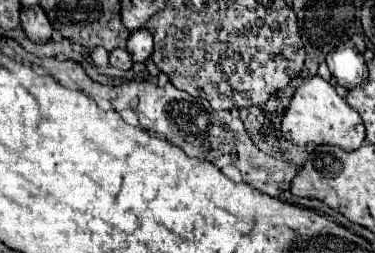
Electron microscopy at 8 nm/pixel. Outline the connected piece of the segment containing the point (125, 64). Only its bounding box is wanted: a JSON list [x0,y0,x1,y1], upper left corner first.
[110,49,132,69]

